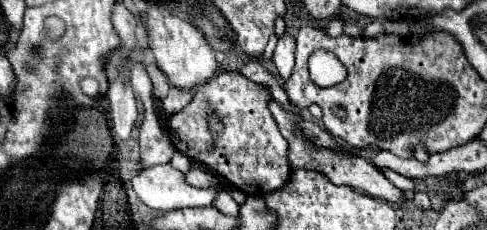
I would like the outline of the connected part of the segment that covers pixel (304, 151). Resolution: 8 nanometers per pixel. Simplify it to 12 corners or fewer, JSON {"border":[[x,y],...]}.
{"border":[[274,100],[270,110],[288,142],[292,168],[314,168],[334,184],[388,202],[404,202],[368,160],[314,148],[298,116]]}

